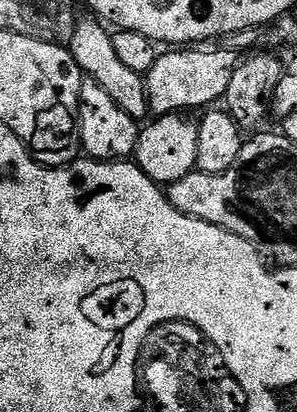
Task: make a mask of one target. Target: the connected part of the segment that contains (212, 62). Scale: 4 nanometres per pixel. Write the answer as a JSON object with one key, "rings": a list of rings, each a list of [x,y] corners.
{"rings":[[[182,47],[177,51],[166,51],[156,59],[156,63],[152,63],[152,71],[144,74],[151,114],[205,110],[225,98],[228,83],[232,83],[232,75],[238,70],[240,57],[232,49],[210,48],[214,47]]]}

